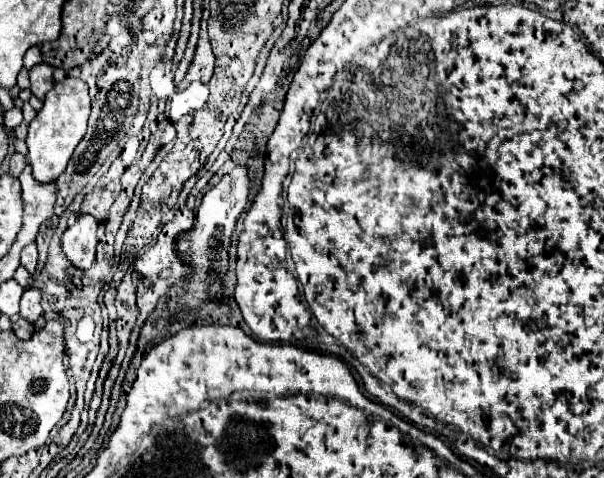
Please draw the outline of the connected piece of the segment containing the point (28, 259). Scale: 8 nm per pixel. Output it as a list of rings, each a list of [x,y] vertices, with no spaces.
[[[31,243],[21,251],[21,265],[33,275],[35,267],[37,267],[37,245]]]

